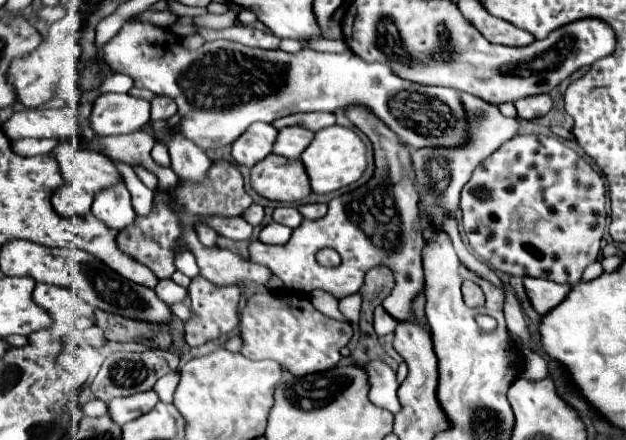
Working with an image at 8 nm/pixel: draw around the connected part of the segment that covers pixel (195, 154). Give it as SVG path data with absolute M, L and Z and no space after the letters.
M152 122L156 138L168 146L172 170L182 182L204 182L208 178L210 158L204 150L196 148L190 140L184 140L176 130L166 130L166 122Z

